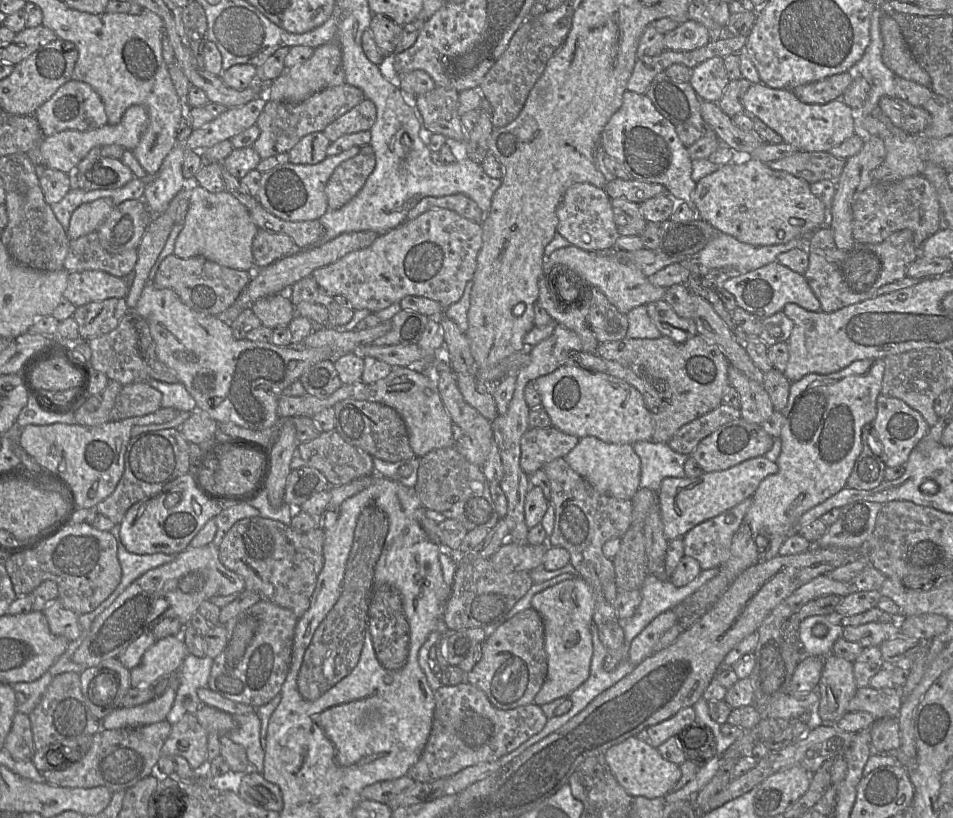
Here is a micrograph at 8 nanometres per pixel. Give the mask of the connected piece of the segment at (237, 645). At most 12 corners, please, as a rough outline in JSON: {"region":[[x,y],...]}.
{"region":[[260,600],[224,625],[208,688],[255,708],[279,695],[298,620]]}

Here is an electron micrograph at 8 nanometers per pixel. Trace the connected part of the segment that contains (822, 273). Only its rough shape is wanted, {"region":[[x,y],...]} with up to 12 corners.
{"region":[[914,234],[839,249],[807,238],[803,275],[825,313],[876,297],[919,258]]}

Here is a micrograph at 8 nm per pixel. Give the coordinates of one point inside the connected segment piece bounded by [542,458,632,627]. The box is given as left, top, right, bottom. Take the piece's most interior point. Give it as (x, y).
(584, 519)

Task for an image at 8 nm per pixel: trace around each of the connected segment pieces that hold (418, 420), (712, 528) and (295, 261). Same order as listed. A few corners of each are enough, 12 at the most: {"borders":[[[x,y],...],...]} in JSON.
{"borders":[[[393,368],[353,398],[396,410],[417,457],[455,446],[433,375]],[[748,498],[690,529],[685,556],[718,569],[751,504]],[[343,233],[255,269],[231,321],[252,303],[278,294],[316,269],[367,248],[378,234]]]}

